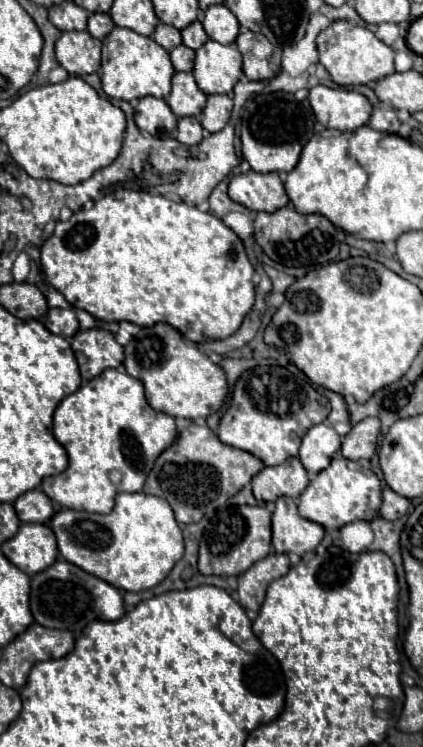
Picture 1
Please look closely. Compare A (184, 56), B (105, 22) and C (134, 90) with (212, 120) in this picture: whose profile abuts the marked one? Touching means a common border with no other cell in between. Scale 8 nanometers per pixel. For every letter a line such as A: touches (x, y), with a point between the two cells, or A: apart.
A: apart
B: apart
C: apart

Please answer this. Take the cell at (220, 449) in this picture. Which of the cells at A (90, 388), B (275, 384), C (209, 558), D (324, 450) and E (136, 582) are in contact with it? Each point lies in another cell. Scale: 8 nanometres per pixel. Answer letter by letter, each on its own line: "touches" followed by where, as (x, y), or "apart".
A: touches (158, 456)
B: touches (240, 448)
C: touches (216, 511)
D: apart
E: touches (167, 502)

